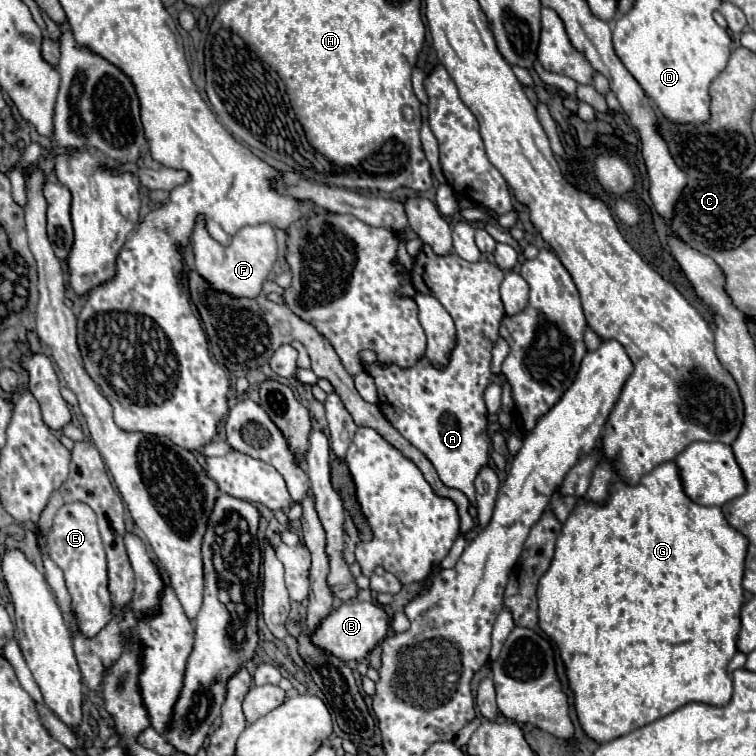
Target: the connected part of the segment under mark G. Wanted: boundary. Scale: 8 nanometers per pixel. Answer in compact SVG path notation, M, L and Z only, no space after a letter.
M674 461L662 463L652 469L648 475L640 479L638 485L626 485L616 479L610 485L610 497L606 505L598 505L586 499L578 499L576 511L568 517L562 527L562 533L556 541L556 553L550 569L542 575L538 583L538 623L540 629L556 643L560 651L560 659L566 667L568 687L574 693L574 709L580 721L582 731L596 743L608 743L614 737L628 735L630 731L648 725L672 711L680 709L686 703L698 701L706 705L722 707L732 697L732 679L726 673L730 659L736 653L736 639L740 631L740 607L744 601L742 591L742 575L744 575L744 559L746 559L748 541L736 529L728 527L720 507L704 507L696 505L682 489L678 467Z

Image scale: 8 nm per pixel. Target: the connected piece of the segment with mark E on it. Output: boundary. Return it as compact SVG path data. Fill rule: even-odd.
M68 503L64 505L54 519L52 531L46 535L48 551L52 561L64 571L66 587L72 595L74 613L80 621L80 629L84 635L96 635L108 619L110 613L110 593L108 593L108 577L106 577L106 557L102 553L102 541L96 527L96 515L86 503Z

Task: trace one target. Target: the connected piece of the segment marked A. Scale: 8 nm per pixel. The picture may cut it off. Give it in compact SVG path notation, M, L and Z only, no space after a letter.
M428 245L420 249L420 253L414 259L412 267L412 285L416 289L416 277L422 277L424 285L428 287L430 295L442 303L442 307L452 315L454 325L456 325L456 345L448 357L446 369L440 367L436 369L426 357L418 359L418 363L410 369L400 369L398 365L390 363L382 367L378 363L378 355L370 349L360 351L360 363L364 371L374 379L376 389L378 389L378 405L384 417L416 447L420 449L436 467L440 479L448 487L456 487L464 491L474 503L474 479L478 471L488 463L488 447L490 447L490 437L488 437L488 411L484 405L484 389L492 383L494 375L490 371L490 361L492 361L492 347L498 339L498 327L504 317L504 307L500 303L500 283L504 279L504 271L496 263L488 261L464 261L462 257L448 255L440 257L436 255Z

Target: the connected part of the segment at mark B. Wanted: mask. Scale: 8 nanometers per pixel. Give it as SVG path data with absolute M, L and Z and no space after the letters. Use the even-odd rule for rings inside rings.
M348 601L348 603L342 603L332 613L328 613L324 619L320 619L318 627L310 635L310 641L320 651L332 653L334 657L338 657L342 661L360 661L370 653L372 647L376 647L386 637L388 627L390 627L388 617L378 603Z

